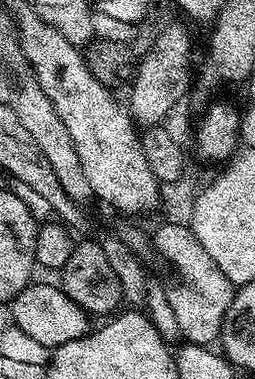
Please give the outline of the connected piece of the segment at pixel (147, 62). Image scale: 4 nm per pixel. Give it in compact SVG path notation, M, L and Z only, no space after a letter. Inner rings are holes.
M180 23L164 27L156 35L152 48L139 56L136 73L130 80L132 92L126 98L126 107L133 120L145 128L165 122L164 118L179 105L192 83L192 35Z

